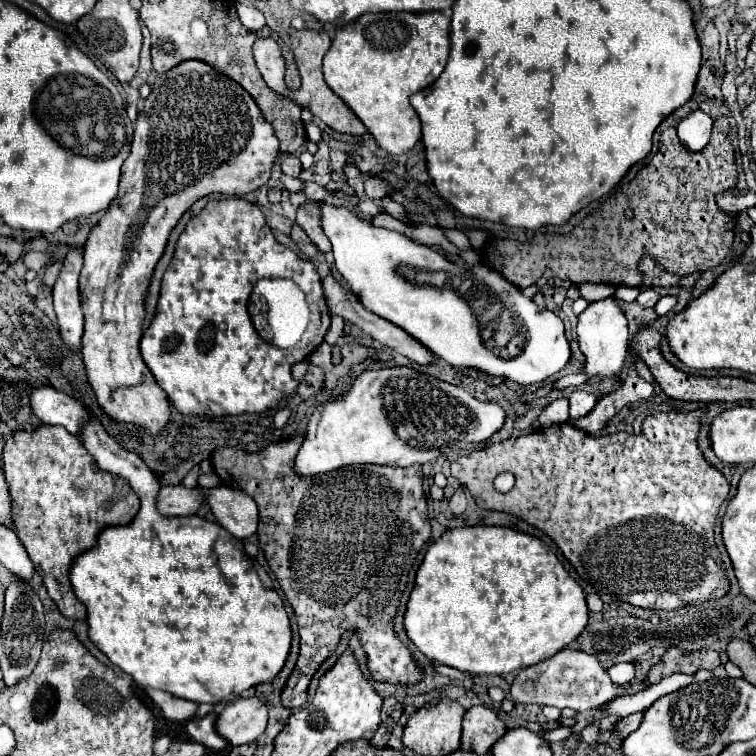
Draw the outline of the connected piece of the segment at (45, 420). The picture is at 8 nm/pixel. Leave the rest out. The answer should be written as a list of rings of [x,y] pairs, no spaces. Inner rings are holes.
[[[36,386],[30,392],[30,408],[42,424],[64,426],[70,434],[80,436],[80,430],[90,420],[90,410],[76,398],[52,388]]]

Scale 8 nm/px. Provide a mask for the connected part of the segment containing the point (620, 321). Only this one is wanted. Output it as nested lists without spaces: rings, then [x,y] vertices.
[[[614,298],[590,302],[588,308],[582,314],[578,314],[576,338],[580,344],[580,352],[586,356],[586,372],[570,374],[572,386],[580,386],[592,378],[614,378],[620,374],[630,342],[628,342],[628,320]]]

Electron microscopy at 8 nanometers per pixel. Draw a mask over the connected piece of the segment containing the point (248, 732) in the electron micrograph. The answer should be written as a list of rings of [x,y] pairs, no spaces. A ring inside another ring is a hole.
[[[238,698],[224,708],[224,712],[216,720],[216,730],[230,744],[240,746],[256,740],[268,724],[268,708],[266,704],[252,698]]]

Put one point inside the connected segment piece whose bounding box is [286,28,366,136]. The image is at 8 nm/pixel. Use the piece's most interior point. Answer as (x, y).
(309, 46)

